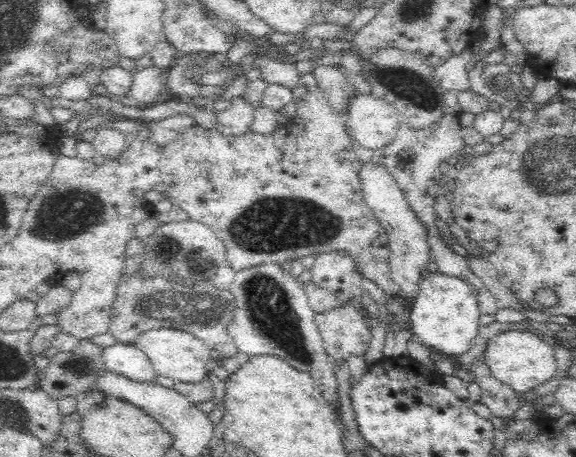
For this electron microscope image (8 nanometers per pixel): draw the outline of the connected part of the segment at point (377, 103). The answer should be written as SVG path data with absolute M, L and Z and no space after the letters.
M372 94L356 97L348 108L348 115L351 136L363 149L378 150L388 146L400 125L396 108Z

